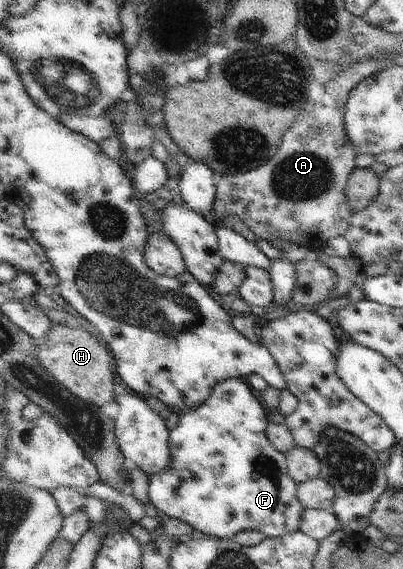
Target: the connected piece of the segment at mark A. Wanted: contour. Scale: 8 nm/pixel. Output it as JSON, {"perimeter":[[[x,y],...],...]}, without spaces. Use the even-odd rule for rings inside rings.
{"perimeter":[[[371,59],[353,63],[351,67],[345,68],[341,75],[337,75],[329,85],[325,86],[326,92],[315,102],[313,109],[309,113],[303,113],[303,121],[286,133],[283,149],[279,149],[279,153],[267,165],[249,173],[222,175],[217,184],[214,220],[222,224],[225,216],[235,215],[259,239],[268,239],[273,243],[284,239],[312,251],[323,250],[330,240],[344,236],[350,229],[351,220],[355,215],[348,200],[348,182],[355,171],[355,159],[359,155],[346,130],[346,103],[349,93],[358,83],[383,70],[385,65],[387,61]]]}

